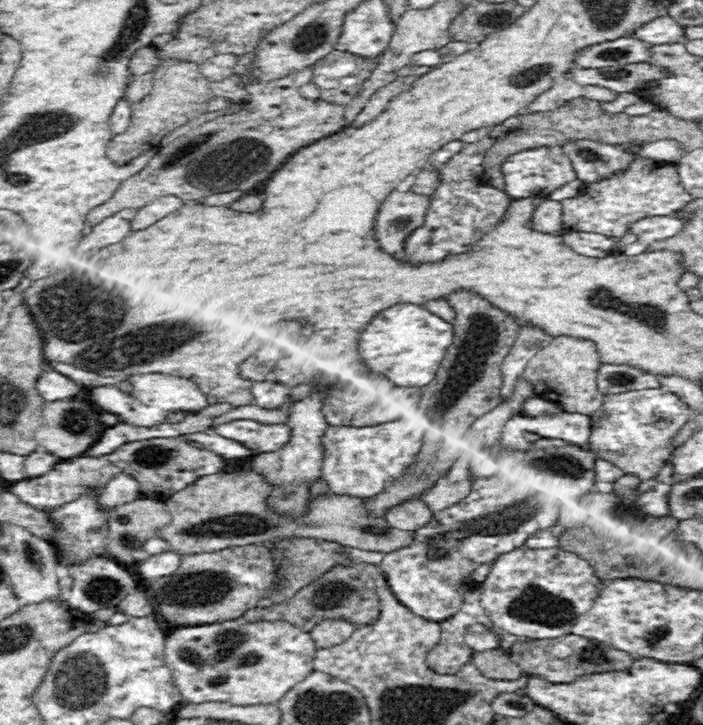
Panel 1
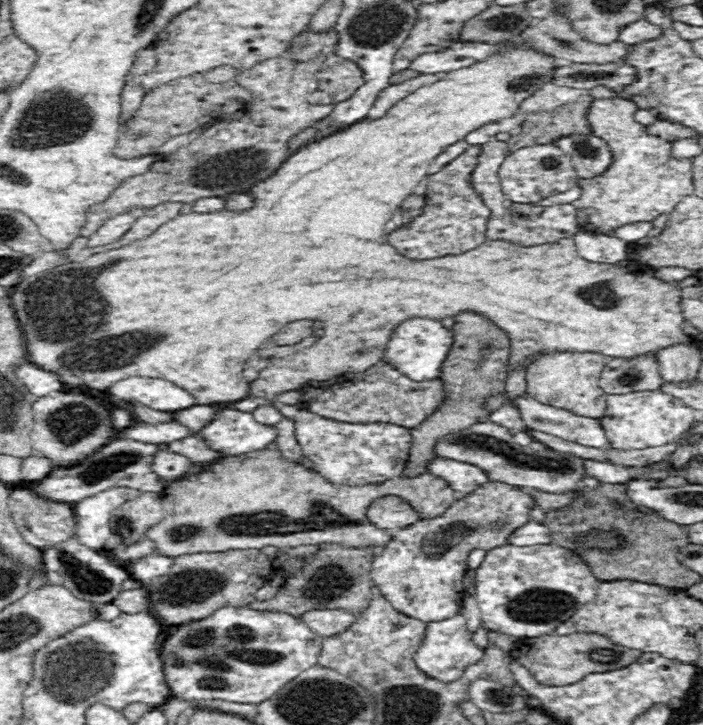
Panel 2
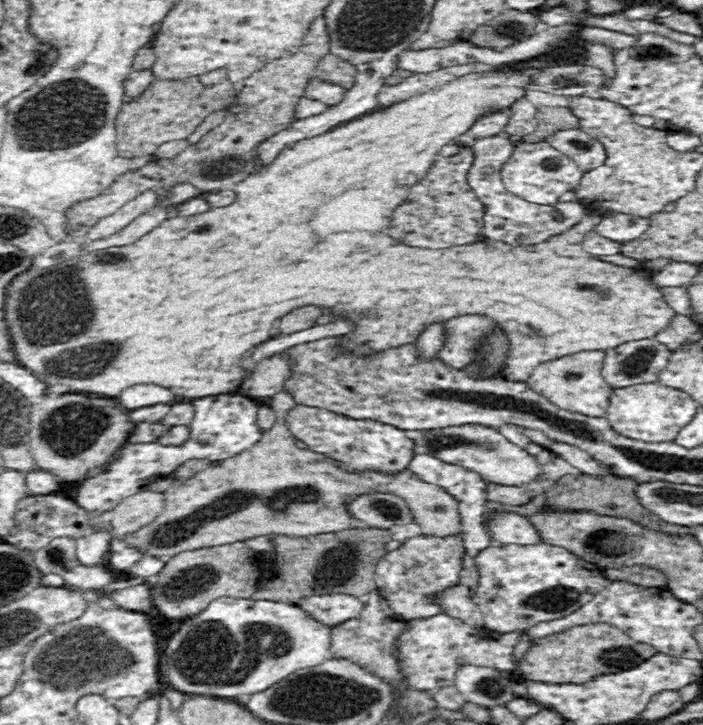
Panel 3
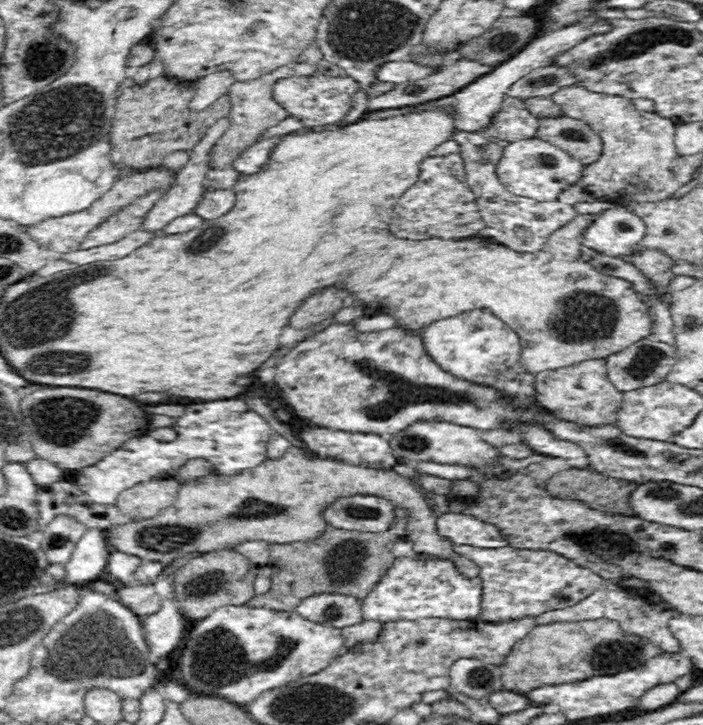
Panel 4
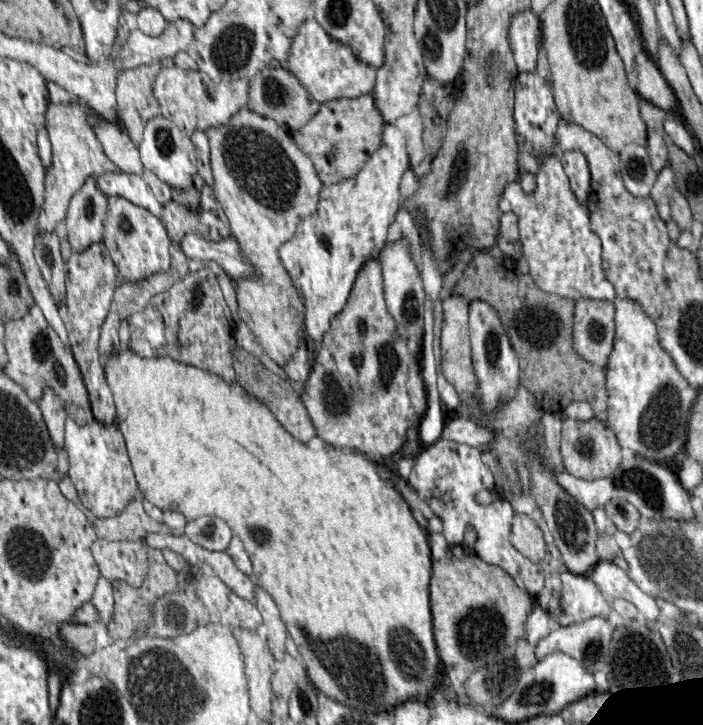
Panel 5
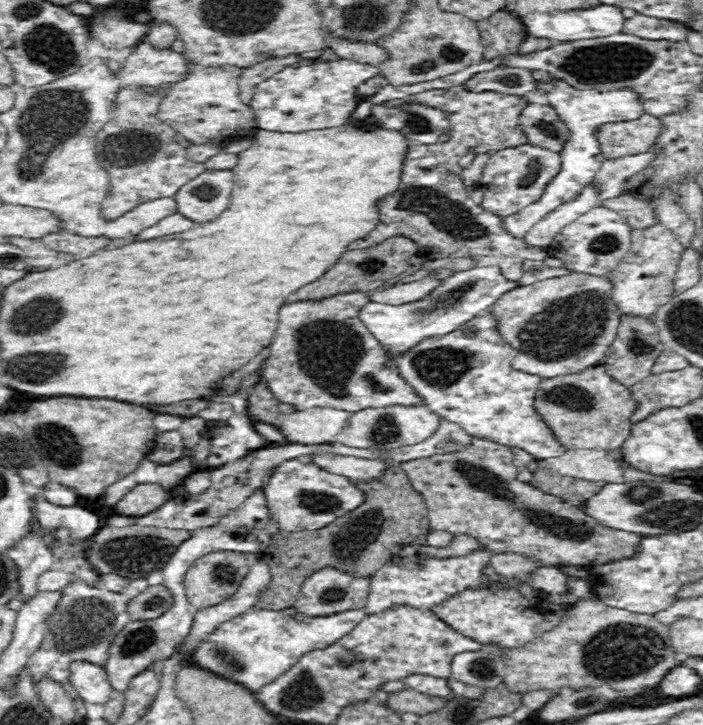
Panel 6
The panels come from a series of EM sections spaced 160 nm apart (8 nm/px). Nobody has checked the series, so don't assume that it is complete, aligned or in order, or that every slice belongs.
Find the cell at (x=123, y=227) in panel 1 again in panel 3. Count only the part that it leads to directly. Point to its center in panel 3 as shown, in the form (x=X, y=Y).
(x=105, y=227)

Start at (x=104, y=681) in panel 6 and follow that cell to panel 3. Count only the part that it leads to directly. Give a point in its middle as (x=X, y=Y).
(x=102, y=716)

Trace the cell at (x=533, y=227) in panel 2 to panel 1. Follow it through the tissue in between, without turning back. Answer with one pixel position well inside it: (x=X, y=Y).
(x=548, y=218)

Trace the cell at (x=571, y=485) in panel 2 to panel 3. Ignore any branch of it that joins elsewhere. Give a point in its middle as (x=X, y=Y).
(x=482, y=449)

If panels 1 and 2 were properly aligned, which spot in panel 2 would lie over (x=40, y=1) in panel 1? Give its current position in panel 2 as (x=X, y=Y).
(x=46, y=4)

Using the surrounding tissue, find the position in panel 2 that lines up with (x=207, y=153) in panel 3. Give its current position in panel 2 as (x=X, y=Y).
(x=210, y=155)

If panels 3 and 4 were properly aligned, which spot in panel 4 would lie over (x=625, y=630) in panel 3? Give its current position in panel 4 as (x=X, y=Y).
(x=618, y=629)

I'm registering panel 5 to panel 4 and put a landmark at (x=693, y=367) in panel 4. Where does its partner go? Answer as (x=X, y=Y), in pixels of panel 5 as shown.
(x=278, y=46)

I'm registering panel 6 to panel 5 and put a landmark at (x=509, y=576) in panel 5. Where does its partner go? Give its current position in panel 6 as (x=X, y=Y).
(x=111, y=475)

